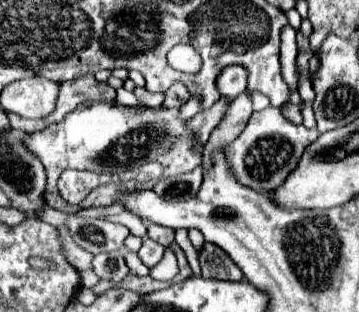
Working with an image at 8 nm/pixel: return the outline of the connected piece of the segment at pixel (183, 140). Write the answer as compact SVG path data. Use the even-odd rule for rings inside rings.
M96 102L90 106L80 106L70 112L62 122L48 126L42 132L24 134L22 138L26 150L34 154L46 168L46 192L44 200L60 212L80 212L90 206L110 206L120 192L102 194L92 192L82 204L72 206L64 202L58 194L56 182L62 170L92 170L92 172L120 172L128 166L138 166L156 160L164 166L162 178L184 174L202 164L202 156L194 152L194 136L184 128L184 120L178 118L178 108L142 108L130 110L112 102Z

